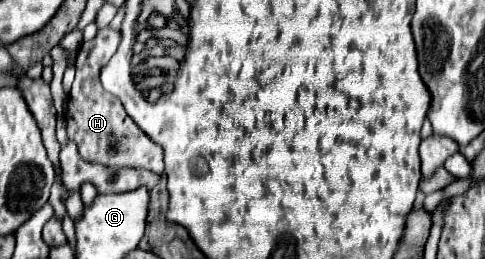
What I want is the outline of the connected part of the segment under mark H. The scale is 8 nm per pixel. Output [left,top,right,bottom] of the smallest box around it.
[67,27,163,173]

